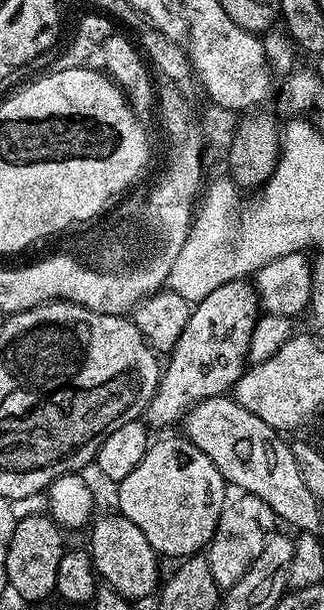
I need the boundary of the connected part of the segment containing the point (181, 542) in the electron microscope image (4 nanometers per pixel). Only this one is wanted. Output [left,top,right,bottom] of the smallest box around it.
[115,435,226,559]

